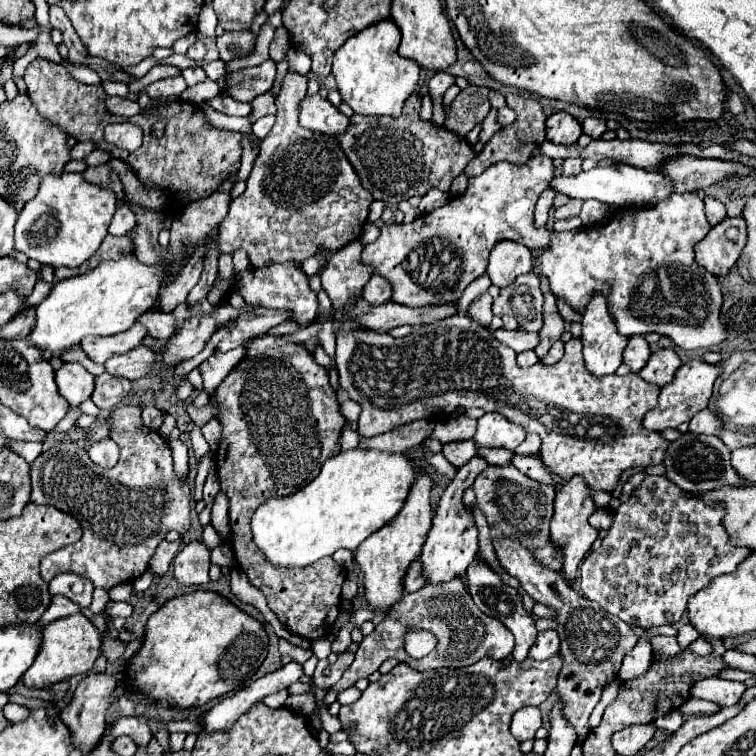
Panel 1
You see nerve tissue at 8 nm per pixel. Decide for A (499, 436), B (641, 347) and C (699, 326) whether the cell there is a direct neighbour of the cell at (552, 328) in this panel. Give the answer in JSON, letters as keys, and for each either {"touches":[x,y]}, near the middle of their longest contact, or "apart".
{"A":"apart","B":"apart","C":{"touches":[549,284]}}

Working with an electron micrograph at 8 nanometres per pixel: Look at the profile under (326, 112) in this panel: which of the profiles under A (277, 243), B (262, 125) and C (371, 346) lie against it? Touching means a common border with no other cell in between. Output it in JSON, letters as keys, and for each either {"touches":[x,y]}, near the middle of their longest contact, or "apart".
{"A":{"touches":[308,128]},"B":"apart","C":"apart"}

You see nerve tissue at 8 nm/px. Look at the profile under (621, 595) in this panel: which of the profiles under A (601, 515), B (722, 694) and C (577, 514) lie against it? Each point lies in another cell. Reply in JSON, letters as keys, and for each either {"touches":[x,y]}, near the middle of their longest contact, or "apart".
{"A":{"touches":[611,520]},"B":"apart","C":{"touches":[582,561]}}

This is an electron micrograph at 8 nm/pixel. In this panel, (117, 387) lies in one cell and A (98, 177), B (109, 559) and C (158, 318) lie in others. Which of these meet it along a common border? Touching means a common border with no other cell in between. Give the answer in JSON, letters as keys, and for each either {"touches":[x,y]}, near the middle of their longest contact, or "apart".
{"A":"apart","B":{"touches":[114,408]},"C":"apart"}

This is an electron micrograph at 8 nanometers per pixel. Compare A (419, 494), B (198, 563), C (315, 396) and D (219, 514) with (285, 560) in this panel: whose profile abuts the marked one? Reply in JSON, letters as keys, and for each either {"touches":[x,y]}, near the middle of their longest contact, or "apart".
{"A":{"touches":[395,515]},"B":"apart","C":{"touches":[286,495]},"D":"apart"}

